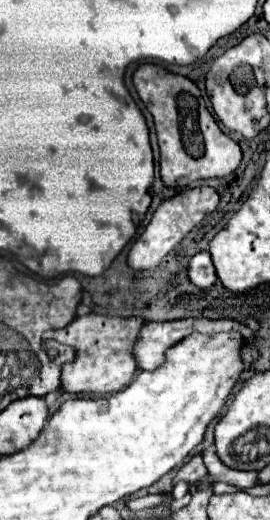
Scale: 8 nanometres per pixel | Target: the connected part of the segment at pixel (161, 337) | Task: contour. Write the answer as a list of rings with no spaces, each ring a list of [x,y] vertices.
[[[184,318],[184,320],[172,320],[172,322],[152,322],[152,324],[144,324],[140,328],[138,340],[132,348],[132,356],[136,358],[138,370],[154,370],[160,366],[160,362],[164,362],[164,352],[174,346],[178,340],[186,338],[192,332],[222,332],[222,330],[238,330],[244,336],[244,342],[248,342],[248,338],[254,340],[254,334],[250,332],[250,328],[234,322],[234,320],[206,320],[206,318]]]

